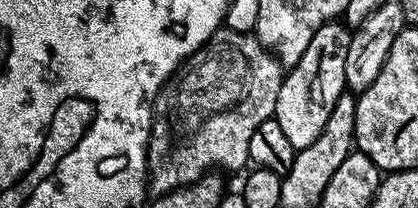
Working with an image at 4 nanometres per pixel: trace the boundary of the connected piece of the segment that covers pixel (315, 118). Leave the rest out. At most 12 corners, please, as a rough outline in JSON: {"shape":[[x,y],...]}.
{"shape":[[323,23],[287,68],[274,118],[296,150],[345,94],[352,31]]}

